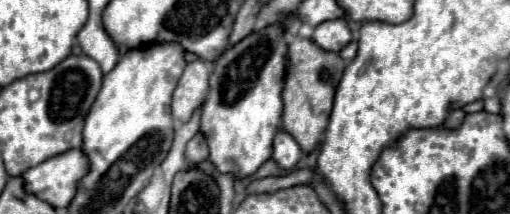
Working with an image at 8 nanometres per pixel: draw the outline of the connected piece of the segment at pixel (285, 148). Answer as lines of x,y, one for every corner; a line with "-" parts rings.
279,130
273,142
273,158
277,160
277,164
281,168
293,168
301,156
303,156
303,150
295,142
295,138
289,132

